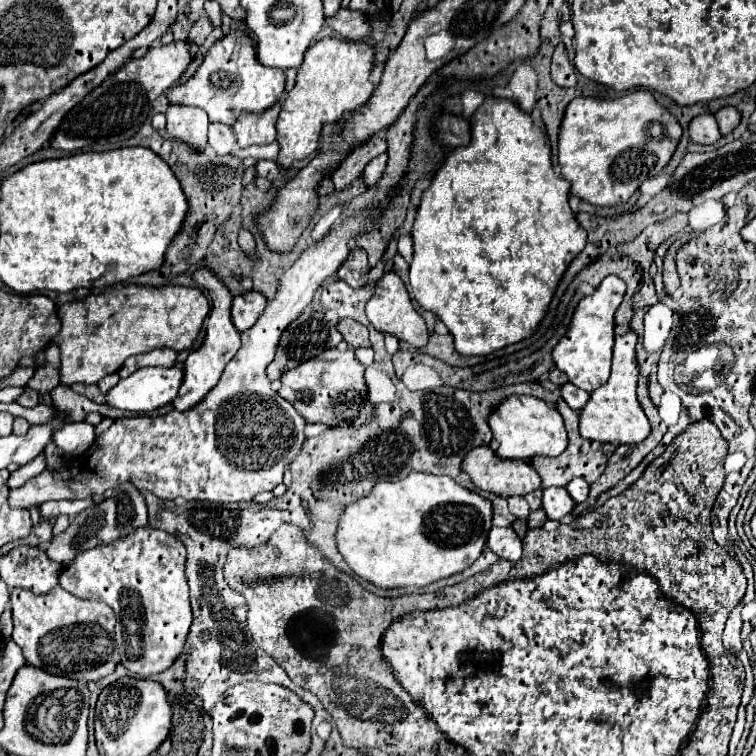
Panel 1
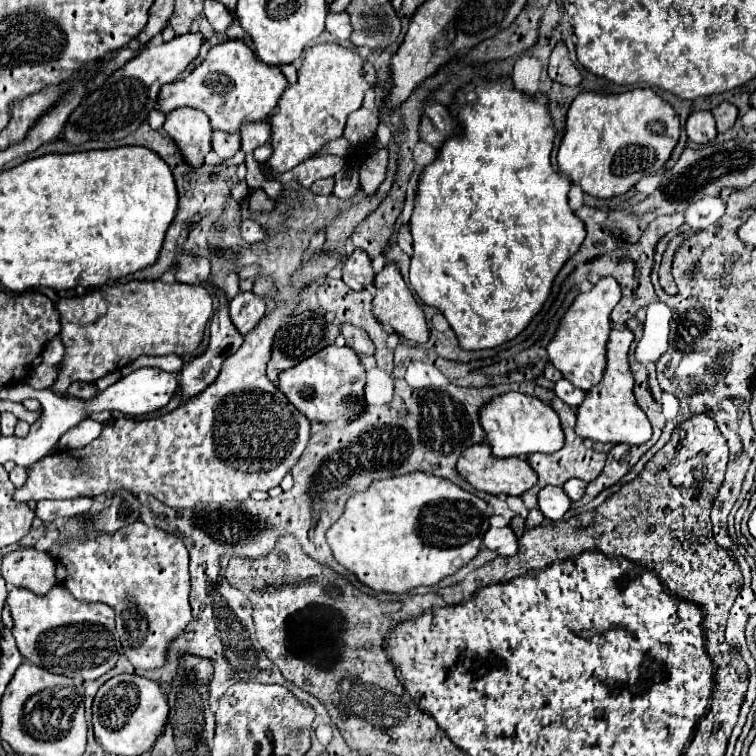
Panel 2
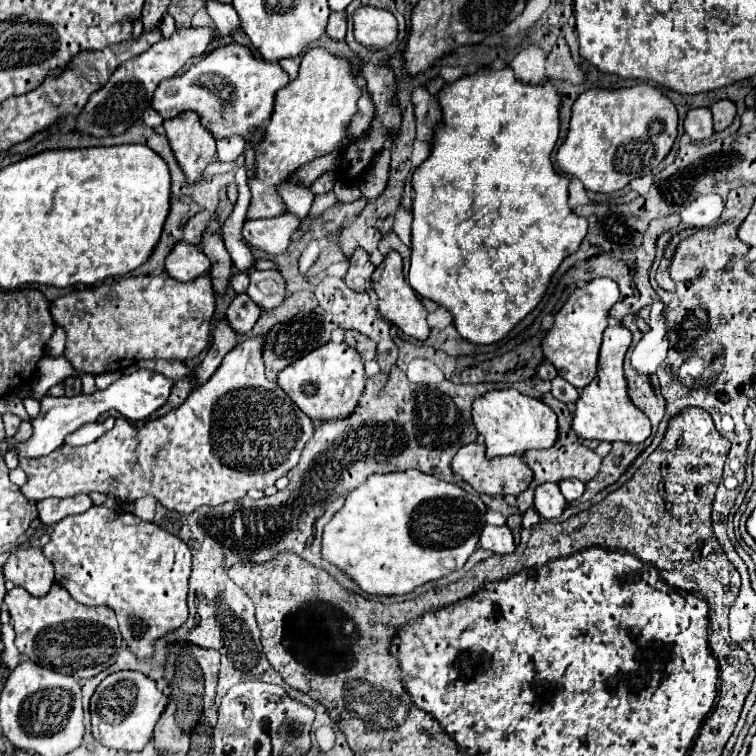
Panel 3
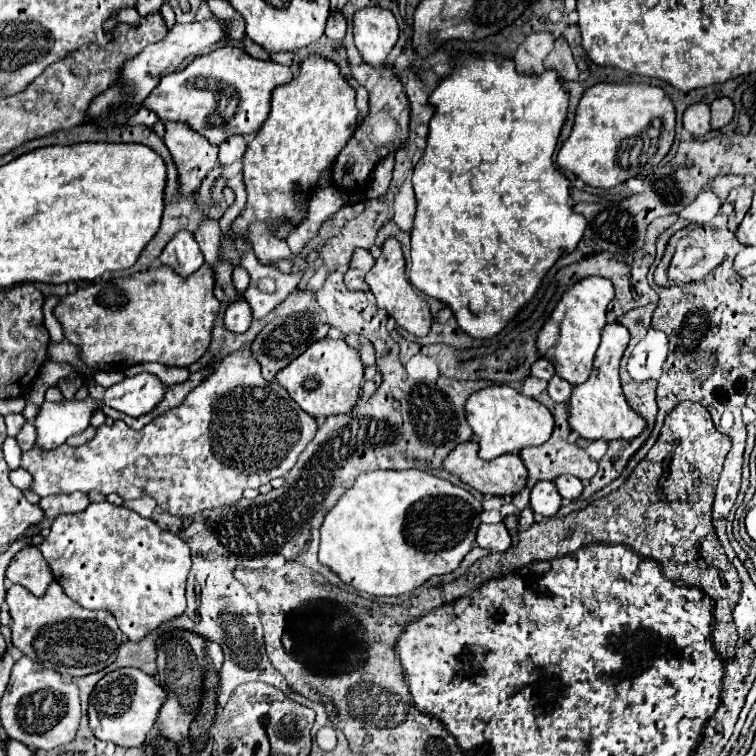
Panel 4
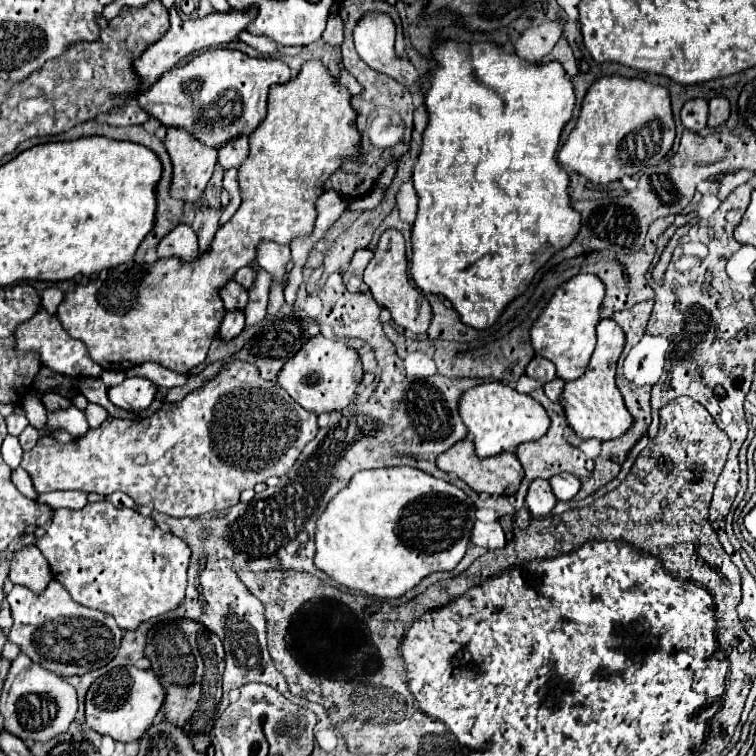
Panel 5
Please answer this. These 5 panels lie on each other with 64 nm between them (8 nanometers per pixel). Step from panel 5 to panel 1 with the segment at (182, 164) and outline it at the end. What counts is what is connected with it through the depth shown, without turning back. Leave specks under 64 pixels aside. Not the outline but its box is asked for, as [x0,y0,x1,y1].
[166,106,208,150]

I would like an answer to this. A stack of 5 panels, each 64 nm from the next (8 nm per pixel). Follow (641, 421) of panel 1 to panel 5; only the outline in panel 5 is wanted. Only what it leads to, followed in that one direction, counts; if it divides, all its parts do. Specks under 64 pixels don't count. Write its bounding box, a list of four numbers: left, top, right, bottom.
[560,320,632,440]

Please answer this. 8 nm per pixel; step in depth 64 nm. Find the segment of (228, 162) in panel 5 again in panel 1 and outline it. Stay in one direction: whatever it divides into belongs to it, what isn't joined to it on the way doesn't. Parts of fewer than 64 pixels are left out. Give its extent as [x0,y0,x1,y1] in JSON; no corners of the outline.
[208,124,236,154]

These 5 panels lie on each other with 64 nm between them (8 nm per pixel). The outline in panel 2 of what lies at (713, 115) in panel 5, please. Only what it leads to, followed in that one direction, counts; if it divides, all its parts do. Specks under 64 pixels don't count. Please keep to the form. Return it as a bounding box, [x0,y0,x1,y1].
[712,102,738,132]

